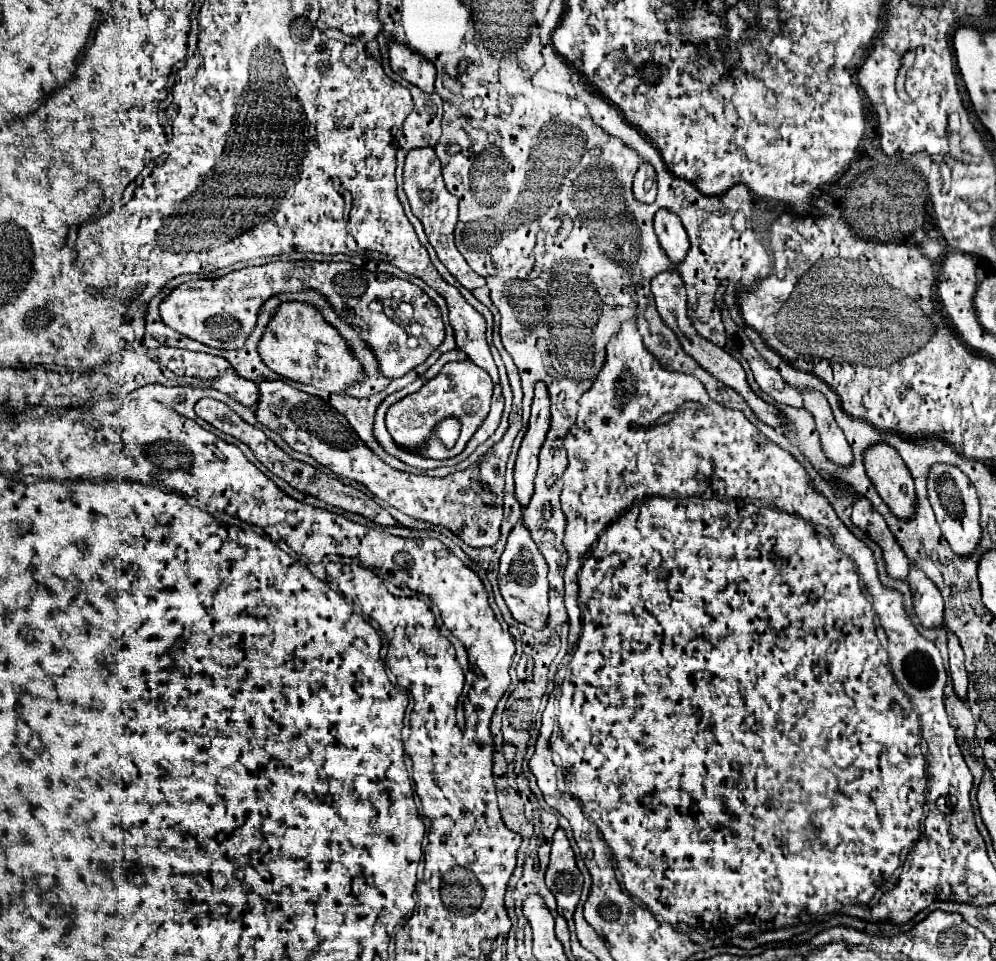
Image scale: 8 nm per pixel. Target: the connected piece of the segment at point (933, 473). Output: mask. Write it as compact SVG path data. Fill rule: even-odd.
M938 463L928 473L928 499L932 503L936 521L940 523L942 535L950 543L950 549L960 557L972 555L980 543L980 503L970 479L958 467Z

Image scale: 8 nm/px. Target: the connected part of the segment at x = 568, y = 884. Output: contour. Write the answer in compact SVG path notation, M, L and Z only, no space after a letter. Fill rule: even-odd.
M556 829L552 839L552 855L550 865L546 869L546 887L556 897L558 913L566 921L572 921L582 891L582 875L576 867L570 841L562 829Z

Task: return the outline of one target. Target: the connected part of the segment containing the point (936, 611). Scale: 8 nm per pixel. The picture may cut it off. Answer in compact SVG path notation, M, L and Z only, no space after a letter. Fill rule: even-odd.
M910 567L908 585L912 591L914 613L922 627L938 629L944 625L944 603L938 587L916 567Z

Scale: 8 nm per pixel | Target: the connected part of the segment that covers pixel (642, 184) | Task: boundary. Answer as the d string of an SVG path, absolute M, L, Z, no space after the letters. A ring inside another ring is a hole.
M642 163L640 169L634 175L634 185L632 185L634 197L640 203L652 203L656 199L656 173L654 167L648 163Z

